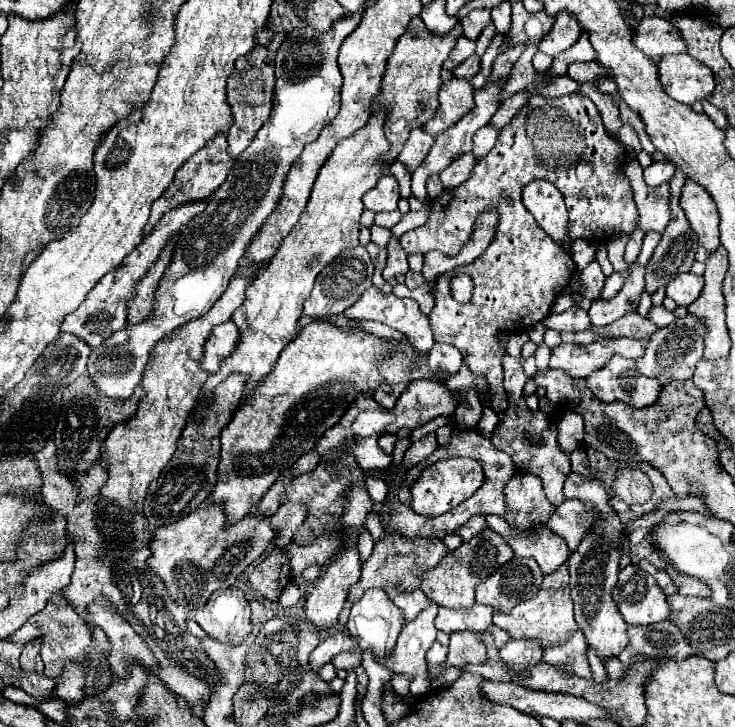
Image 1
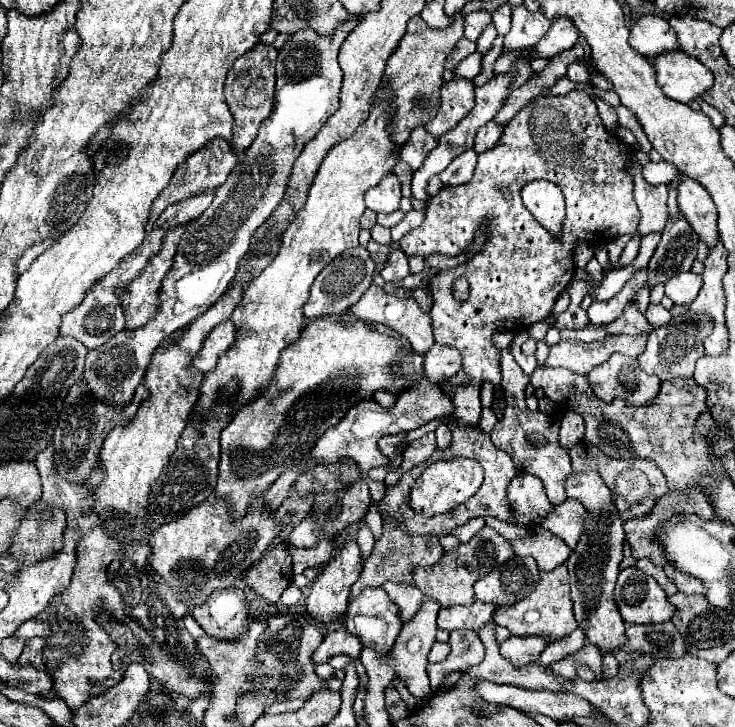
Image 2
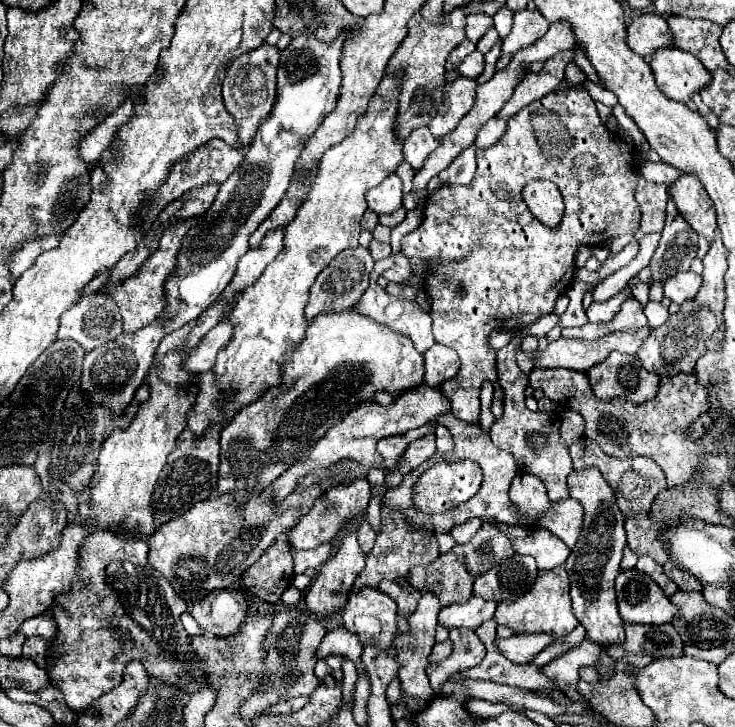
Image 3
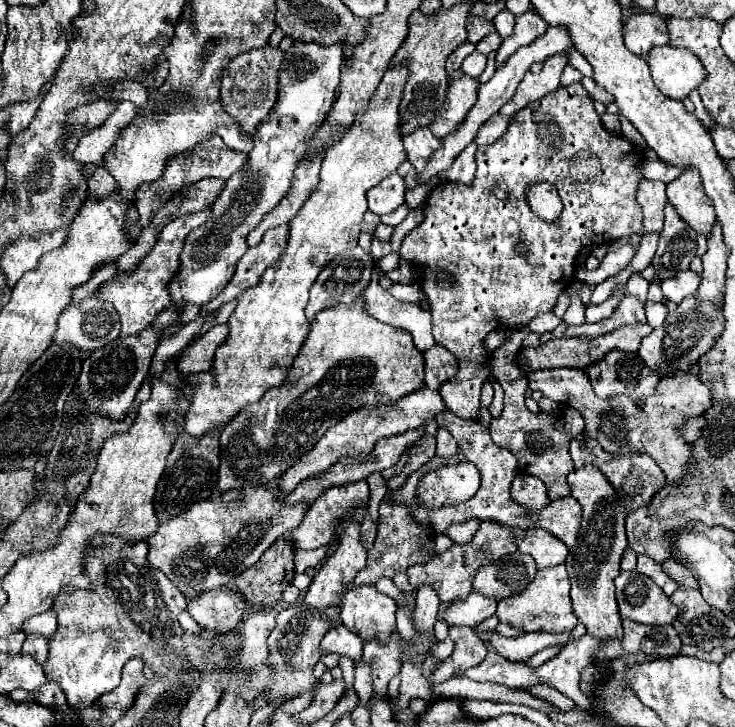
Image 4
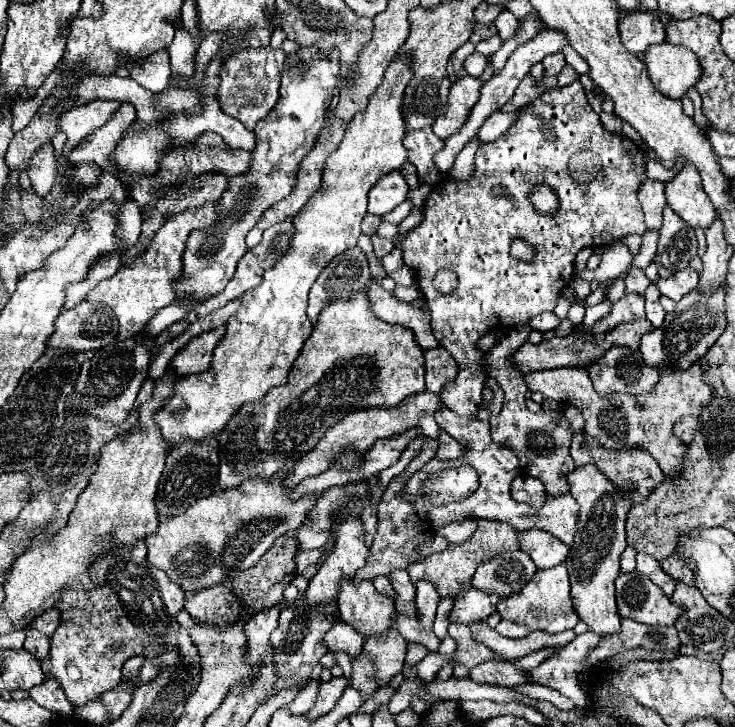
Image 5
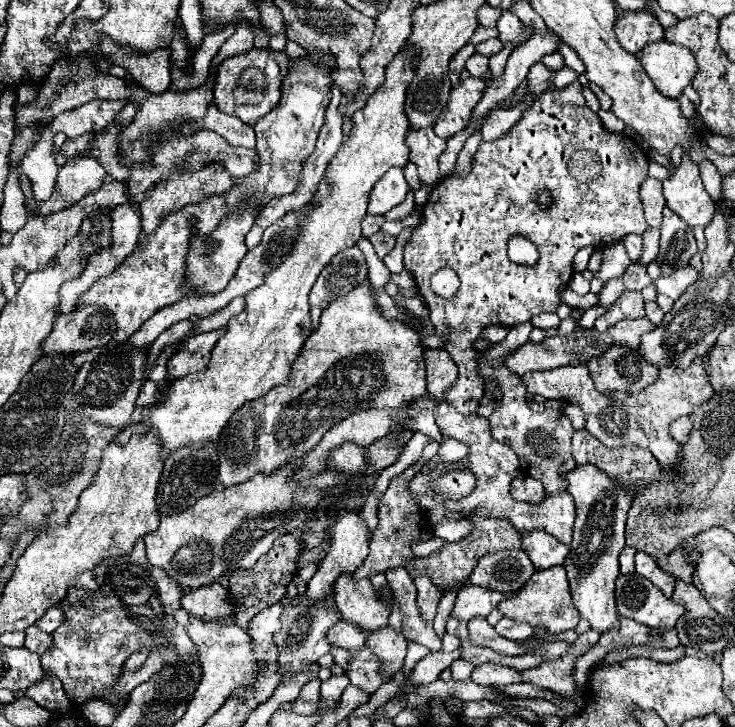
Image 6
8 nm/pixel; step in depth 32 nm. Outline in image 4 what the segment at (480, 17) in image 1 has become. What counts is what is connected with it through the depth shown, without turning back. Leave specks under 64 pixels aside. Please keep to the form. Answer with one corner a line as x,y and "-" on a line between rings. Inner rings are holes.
470,16
470,26
468,26
468,40
472,44
478,44
480,38
488,36
490,32
494,32
494,24
476,16

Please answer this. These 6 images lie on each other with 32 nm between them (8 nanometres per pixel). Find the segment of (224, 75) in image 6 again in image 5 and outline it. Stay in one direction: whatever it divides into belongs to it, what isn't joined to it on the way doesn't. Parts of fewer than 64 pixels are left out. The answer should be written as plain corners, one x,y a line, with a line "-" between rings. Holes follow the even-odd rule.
266,46
262,50
244,50
224,60
220,70
220,86
216,90
220,108
228,116
238,118
246,128
252,130
256,122
262,120
278,102
280,96
278,88
284,64
286,64
284,50
274,50
272,46

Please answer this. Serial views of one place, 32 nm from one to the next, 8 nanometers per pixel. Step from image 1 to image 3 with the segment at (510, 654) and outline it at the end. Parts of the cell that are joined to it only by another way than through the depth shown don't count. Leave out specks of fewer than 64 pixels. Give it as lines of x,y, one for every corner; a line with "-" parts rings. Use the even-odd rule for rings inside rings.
516,634
510,638
496,638
500,654
514,664
532,662
532,658
542,652
546,646
556,641
556,637
548,634

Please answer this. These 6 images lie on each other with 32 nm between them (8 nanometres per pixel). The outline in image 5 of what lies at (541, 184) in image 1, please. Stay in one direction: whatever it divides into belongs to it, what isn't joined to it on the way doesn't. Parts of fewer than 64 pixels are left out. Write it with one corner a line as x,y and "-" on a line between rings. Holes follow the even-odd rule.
548,186
536,188
536,192
532,194
532,202
534,202
534,208
538,208
540,214
552,214
558,208
558,200

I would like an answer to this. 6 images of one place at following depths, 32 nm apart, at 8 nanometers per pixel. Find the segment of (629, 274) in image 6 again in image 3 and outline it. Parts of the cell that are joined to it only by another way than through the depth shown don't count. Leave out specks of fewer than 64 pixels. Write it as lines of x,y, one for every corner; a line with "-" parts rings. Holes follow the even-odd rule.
636,276
628,282
628,286
630,286
630,292
632,292
632,296
642,304
642,306
646,306
646,302
648,302
648,288
650,288
650,284
648,282
642,282
642,280
636,280

